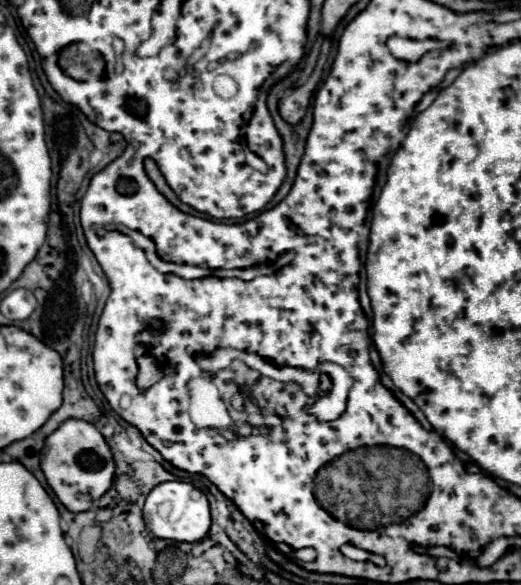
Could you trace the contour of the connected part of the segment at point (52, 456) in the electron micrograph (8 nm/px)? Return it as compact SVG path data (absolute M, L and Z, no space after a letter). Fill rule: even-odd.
M68 419L64 421L52 435L46 437L44 443L44 451L42 451L42 471L46 475L48 485L52 487L54 495L58 497L58 501L72 513L80 513L80 511L88 511L92 507L92 501L100 499L112 485L114 479L114 459L112 453L102 437L102 433L88 421L80 421L80 419Z

